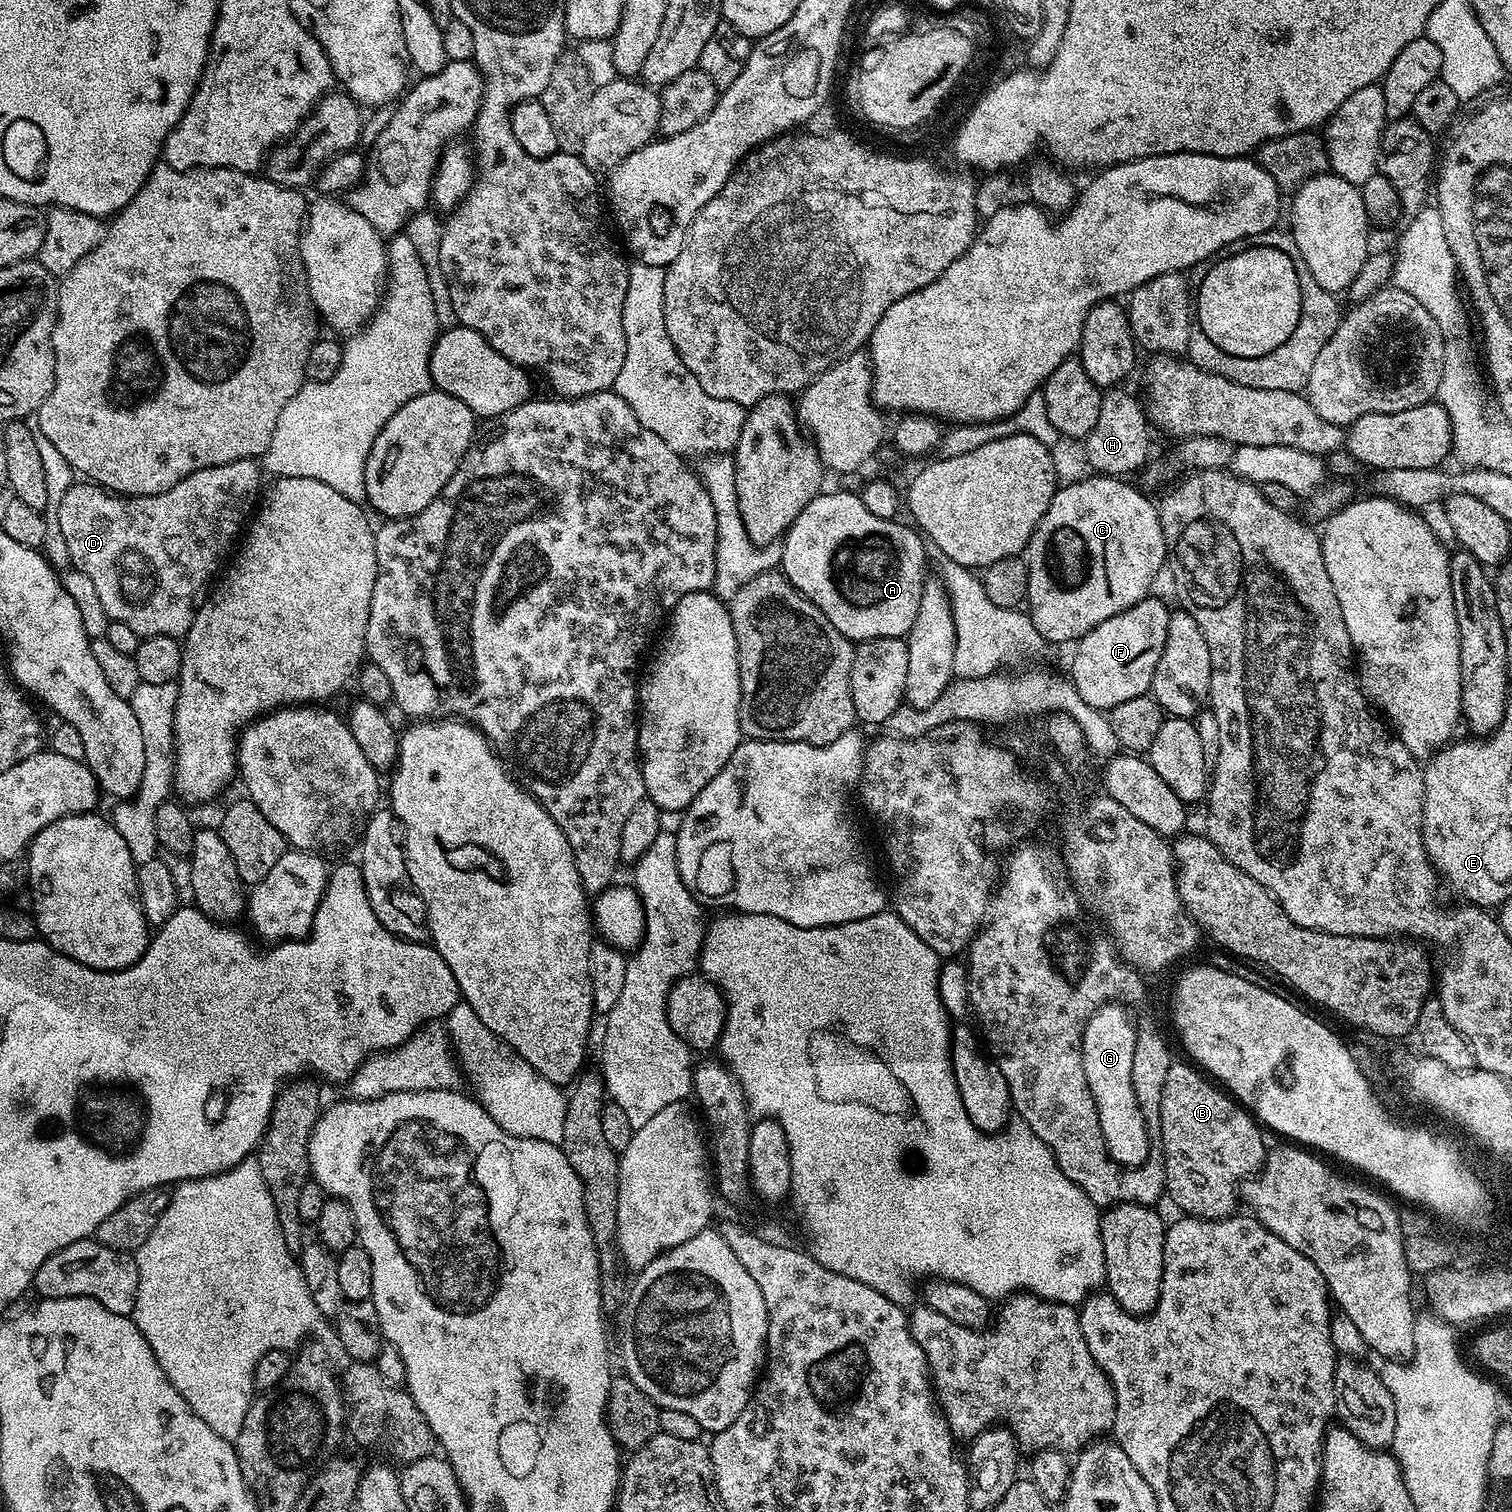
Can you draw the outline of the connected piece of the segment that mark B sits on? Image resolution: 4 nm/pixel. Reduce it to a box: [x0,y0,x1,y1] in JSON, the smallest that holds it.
[1158,1063,1265,1220]

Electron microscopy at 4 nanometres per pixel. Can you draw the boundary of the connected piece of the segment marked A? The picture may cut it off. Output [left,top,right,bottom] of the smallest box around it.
[780,490,926,642]

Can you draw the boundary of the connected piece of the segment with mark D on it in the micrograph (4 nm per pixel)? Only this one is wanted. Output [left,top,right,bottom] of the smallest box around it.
[58,459,262,638]

